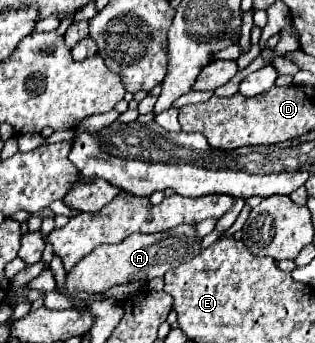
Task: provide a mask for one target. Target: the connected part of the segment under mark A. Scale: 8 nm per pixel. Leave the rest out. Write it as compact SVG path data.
M179 225L177 229L167 229L151 235L129 235L125 241L117 245L101 245L93 253L89 253L83 261L79 261L71 273L67 273L65 293L77 297L79 291L87 293L105 293L107 289L131 281L149 281L153 277L161 277L169 269L191 261L201 253L201 237L197 237L195 225Z

